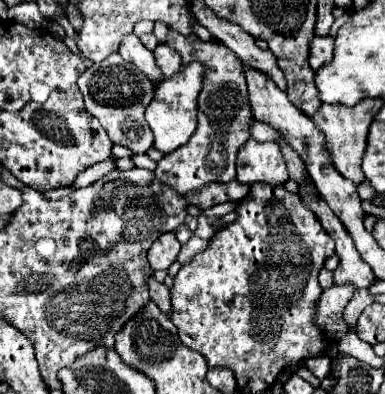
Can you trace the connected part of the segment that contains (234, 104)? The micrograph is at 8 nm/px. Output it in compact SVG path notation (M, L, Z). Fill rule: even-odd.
M171 28L167 32L165 44L181 54L183 64L201 60L207 72L203 76L203 88L197 98L197 104L199 104L197 132L191 136L187 144L183 144L181 148L163 156L157 162L155 178L161 184L175 188L179 194L199 190L207 182L233 180L235 156L239 148L245 144L245 140L251 138L251 126L255 122L251 104L249 104L247 80L243 76L243 62L231 50L227 50L227 46L221 42L215 42L215 40L203 42L197 36L179 36L177 32L171 32Z

